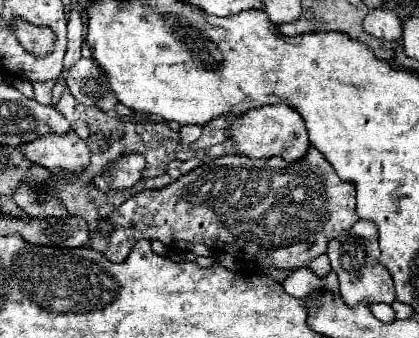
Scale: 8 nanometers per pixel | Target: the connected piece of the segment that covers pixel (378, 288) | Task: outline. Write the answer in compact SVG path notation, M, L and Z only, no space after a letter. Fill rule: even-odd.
M358 221L340 237L328 243L328 257L330 265L338 275L340 293L348 307L356 303L392 303L394 283L388 269L380 263L380 249L378 249L378 229L370 221Z

